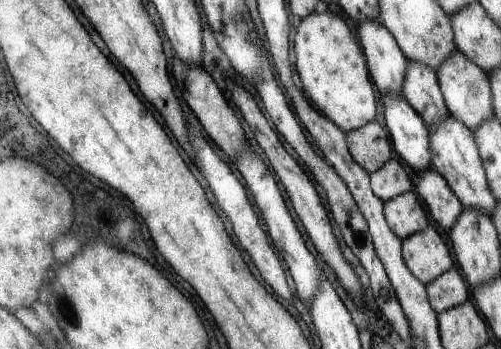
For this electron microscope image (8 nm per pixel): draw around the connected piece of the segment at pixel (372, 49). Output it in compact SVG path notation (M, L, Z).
M377 19L357 23L358 40L377 91L382 96L401 95L408 61L392 32Z

